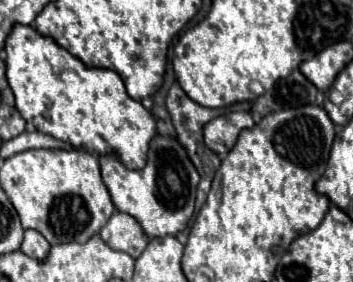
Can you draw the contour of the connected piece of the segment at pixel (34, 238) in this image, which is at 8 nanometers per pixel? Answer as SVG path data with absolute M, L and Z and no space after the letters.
M26 229L24 243L20 247L22 253L26 253L28 257L34 257L34 259L44 259L48 255L48 249L50 249L50 243L38 231Z

